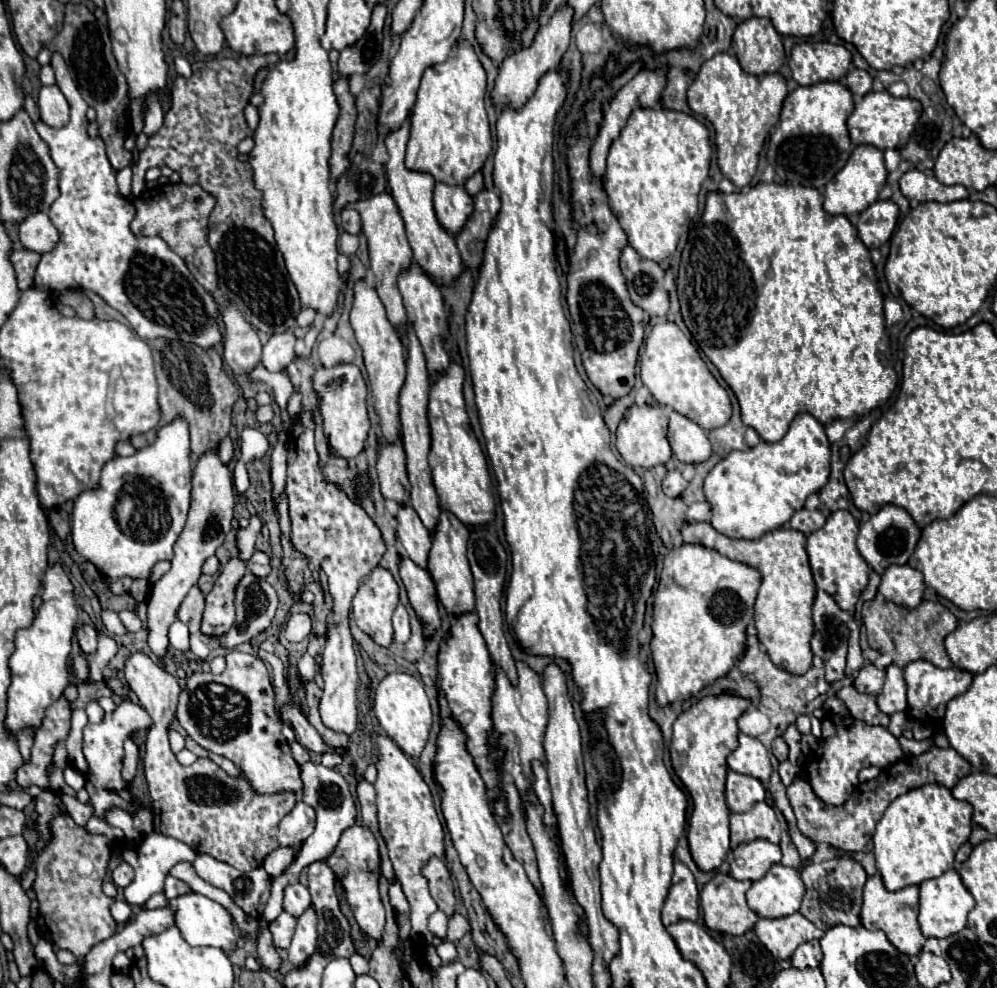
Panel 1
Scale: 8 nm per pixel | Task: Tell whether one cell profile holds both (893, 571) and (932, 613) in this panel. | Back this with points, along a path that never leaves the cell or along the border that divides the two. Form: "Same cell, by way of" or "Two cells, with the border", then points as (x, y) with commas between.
Two cells, with the border (878, 596), (881, 596), (883, 597), (883, 599), (893, 602), (898, 606), (903, 606), (909, 609), (917, 608), (923, 602), (923, 600)

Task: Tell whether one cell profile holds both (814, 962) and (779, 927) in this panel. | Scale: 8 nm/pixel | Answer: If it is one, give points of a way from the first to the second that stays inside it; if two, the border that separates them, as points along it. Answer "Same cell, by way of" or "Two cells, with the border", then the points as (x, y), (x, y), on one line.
Two cells, with the border (788, 963), (800, 944), (819, 939)

